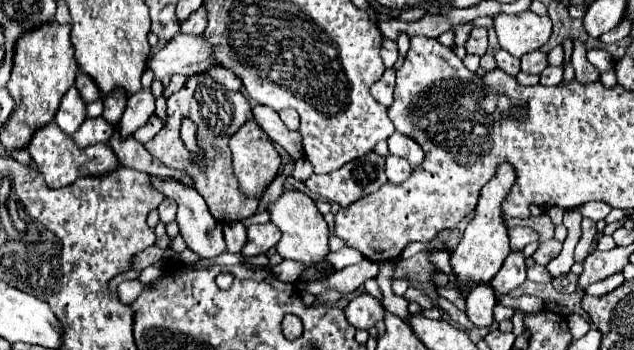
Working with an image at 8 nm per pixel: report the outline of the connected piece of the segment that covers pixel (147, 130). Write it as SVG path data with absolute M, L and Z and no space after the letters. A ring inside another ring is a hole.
M152 115L152 119L150 119L144 127L140 127L140 131L136 131L134 137L136 137L140 143L146 143L146 141L150 141L162 127L164 127L162 119L160 119L158 115Z

